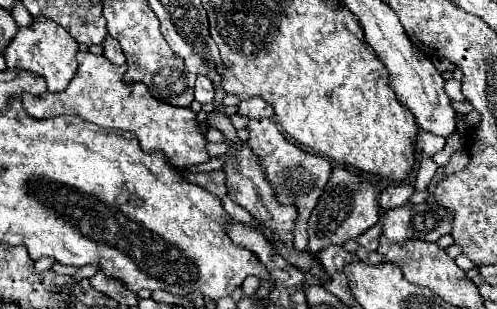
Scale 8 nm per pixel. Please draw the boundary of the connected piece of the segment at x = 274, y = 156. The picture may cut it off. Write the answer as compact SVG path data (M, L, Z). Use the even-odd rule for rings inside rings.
M270 117L250 120L247 130L250 137L246 144L254 151L254 155L258 155L262 159L264 173L270 175L268 179L270 179L270 183L274 183L272 187L276 189L276 197L282 203L296 203L298 205L298 223L294 227L294 243L300 251L304 251L308 245L306 223L310 219L312 209L318 203L318 197L322 195L322 189L324 189L324 183L328 181L332 163L330 163L330 159L326 159L318 153L304 151L296 143L288 141L282 135L282 131L278 129L276 121Z

